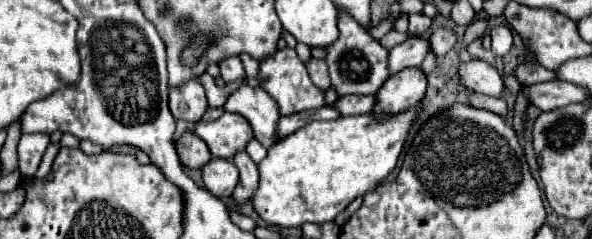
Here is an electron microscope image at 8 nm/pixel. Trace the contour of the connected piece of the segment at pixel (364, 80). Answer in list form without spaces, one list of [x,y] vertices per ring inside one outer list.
[[[339,16],[339,38],[327,48],[325,62],[329,64],[331,84],[337,88],[339,96],[347,94],[375,94],[389,78],[389,50],[369,36],[365,28],[353,24],[349,16]]]

